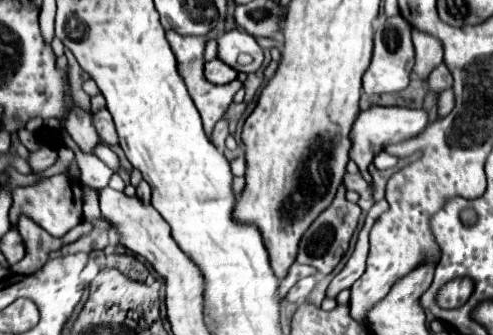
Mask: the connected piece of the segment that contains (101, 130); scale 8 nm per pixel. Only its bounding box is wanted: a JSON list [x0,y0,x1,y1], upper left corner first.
[93,109,119,145]

